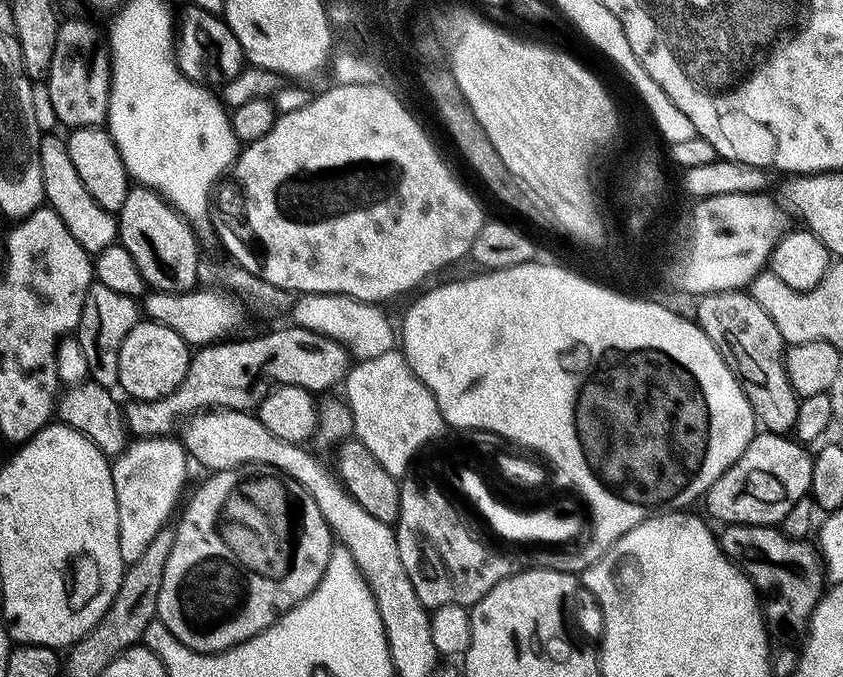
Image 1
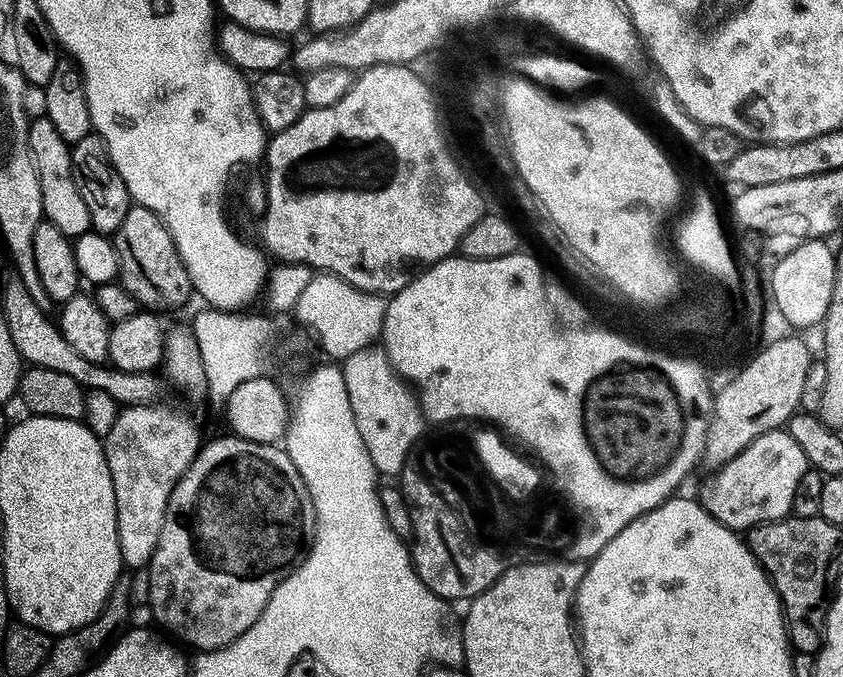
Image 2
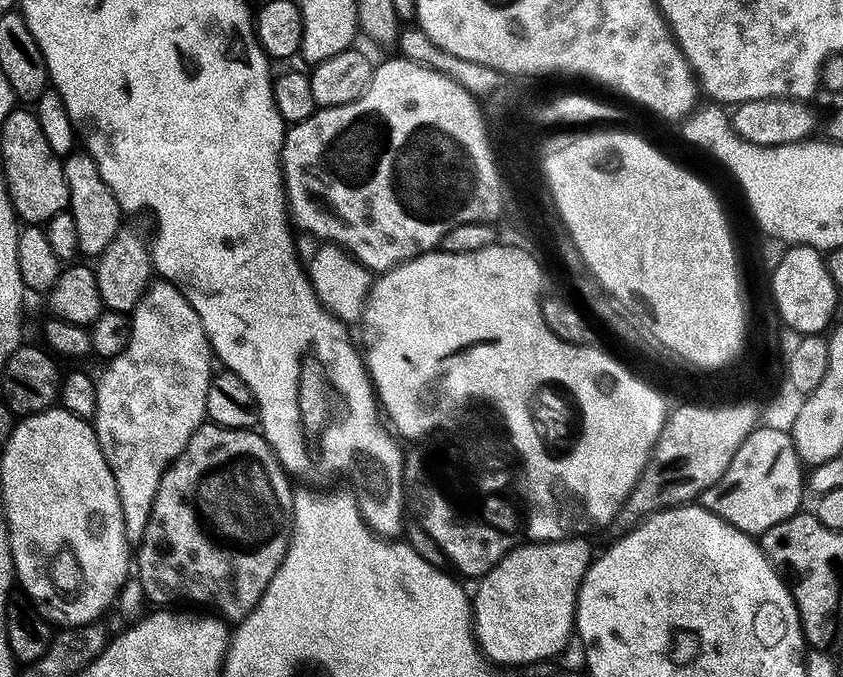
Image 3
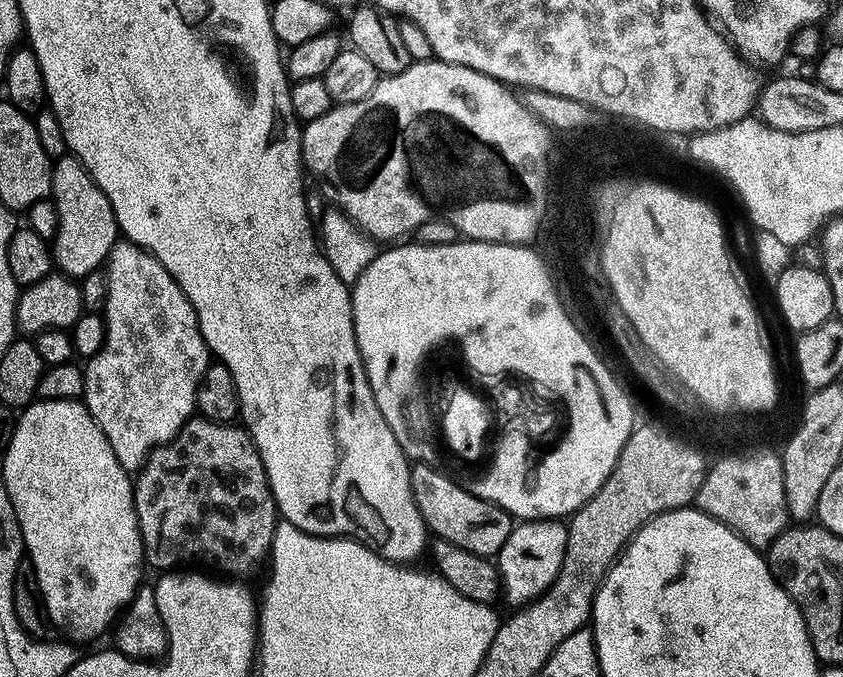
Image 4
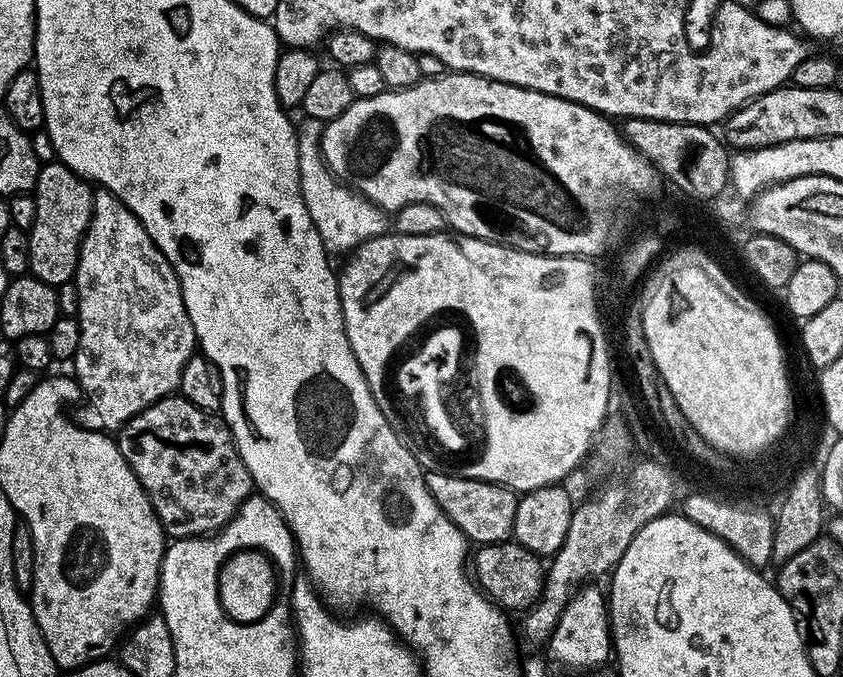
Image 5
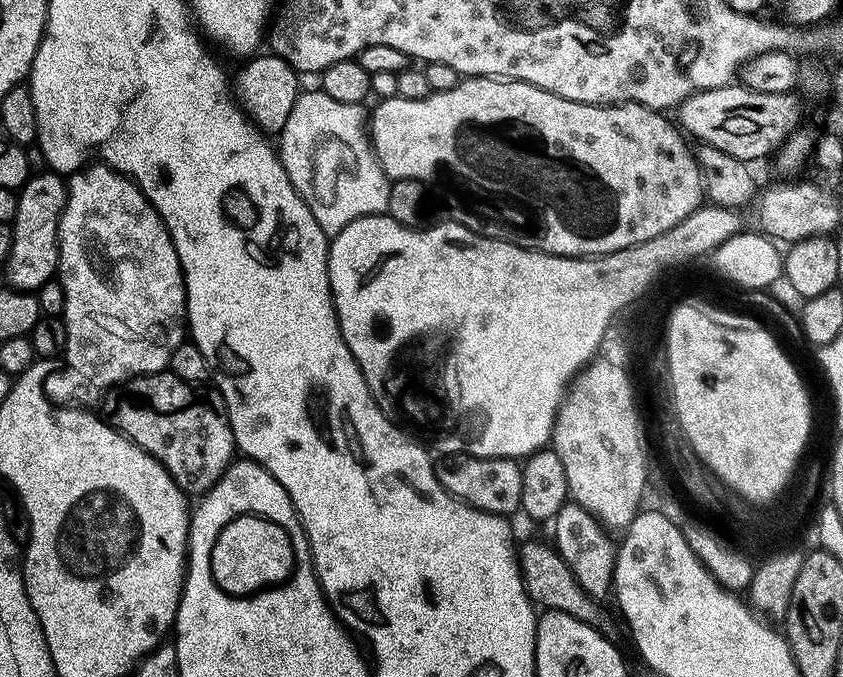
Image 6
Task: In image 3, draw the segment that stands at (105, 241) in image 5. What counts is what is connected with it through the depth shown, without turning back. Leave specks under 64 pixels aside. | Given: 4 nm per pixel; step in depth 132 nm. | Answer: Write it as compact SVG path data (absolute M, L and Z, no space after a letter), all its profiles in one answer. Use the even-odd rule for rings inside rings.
M160 278L149 284L144 296L130 313L128 341L117 356L111 357L101 370L96 382L96 413L90 421L96 441L114 474L118 486L118 502L122 502L122 520L126 526L129 545L139 545L146 534L150 514L154 506L154 494L158 494L158 482L162 474L182 454L186 442L206 420L206 394L214 375L214 353L208 345L208 335L202 326L202 318L186 302L183 294Z

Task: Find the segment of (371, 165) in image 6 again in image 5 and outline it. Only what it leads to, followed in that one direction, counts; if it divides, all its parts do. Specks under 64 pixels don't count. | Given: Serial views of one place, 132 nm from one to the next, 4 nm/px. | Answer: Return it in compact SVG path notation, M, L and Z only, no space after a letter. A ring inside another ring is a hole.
M316 126L308 127L312 128L301 127L298 132L300 142L300 157L298 158L300 189L304 195L306 210L310 210L310 218L314 222L314 226L322 238L324 247L328 249L329 253L345 252L345 254L348 254L359 248L361 244L365 244L367 240L373 240L374 238L385 235L390 228L390 216L384 209L367 200L364 196L361 196L359 192L349 187L347 183L337 180L329 172L327 164L324 163L324 157L320 155L321 129Z

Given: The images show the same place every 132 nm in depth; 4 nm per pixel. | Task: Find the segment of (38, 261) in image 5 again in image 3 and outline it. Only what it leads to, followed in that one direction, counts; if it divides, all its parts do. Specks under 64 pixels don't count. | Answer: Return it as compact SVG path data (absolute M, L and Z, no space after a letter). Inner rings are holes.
M73 151L71 156L63 157L63 161L68 183L68 208L74 218L74 226L78 226L78 246L85 257L98 258L122 226L120 203L114 198L110 186L106 186L102 174L98 174L98 166L88 152Z

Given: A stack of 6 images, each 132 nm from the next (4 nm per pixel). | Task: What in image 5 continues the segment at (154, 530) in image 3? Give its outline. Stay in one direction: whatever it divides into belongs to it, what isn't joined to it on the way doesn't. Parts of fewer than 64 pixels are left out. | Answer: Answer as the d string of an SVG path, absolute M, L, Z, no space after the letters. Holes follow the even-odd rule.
M179 394L143 408L119 429L118 443L169 537L215 534L253 495L252 476L240 460L227 424L219 415L203 412Z

